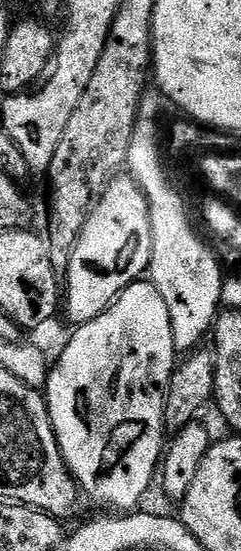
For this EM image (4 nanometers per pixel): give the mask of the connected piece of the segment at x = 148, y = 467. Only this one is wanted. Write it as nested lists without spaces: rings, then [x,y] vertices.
[[[139,281],[128,285],[118,294],[117,299],[107,307],[100,317],[81,324],[78,331],[66,343],[62,356],[50,368],[50,376],[44,388],[46,396],[46,408],[50,414],[50,420],[56,433],[56,441],[60,445],[60,453],[66,462],[66,468],[74,476],[74,482],[78,484],[81,494],[86,495],[94,503],[106,507],[102,509],[113,509],[118,513],[129,513],[139,506],[138,503],[146,495],[150,482],[155,482],[156,472],[159,470],[164,448],[168,443],[168,432],[166,430],[166,387],[170,383],[170,374],[176,366],[176,352],[172,341],[172,321],[168,321],[168,305],[164,305],[164,297],[156,290],[156,285],[148,281]]]

